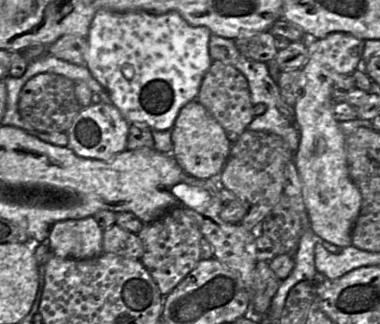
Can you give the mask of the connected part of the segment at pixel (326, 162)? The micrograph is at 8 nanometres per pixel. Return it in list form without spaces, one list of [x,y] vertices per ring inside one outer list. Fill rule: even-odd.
[[[343,32],[310,39],[307,43],[307,59],[302,67],[303,90],[293,106],[300,132],[294,163],[301,180],[309,228],[319,237],[319,241],[341,248],[351,245],[352,230],[360,213],[362,196],[350,176],[346,136],[333,117],[331,92],[339,74],[352,74],[362,65],[364,44],[364,40]]]

